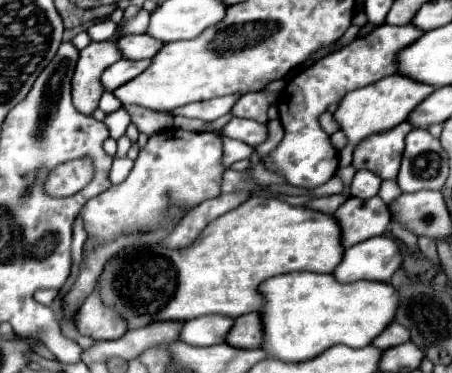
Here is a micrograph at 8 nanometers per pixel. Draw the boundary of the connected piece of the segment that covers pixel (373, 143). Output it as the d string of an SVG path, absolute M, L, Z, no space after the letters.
M403 121L389 131L375 133L369 139L363 139L353 151L353 167L369 169L381 179L395 179L401 165L403 141L411 129L413 125L409 121Z

